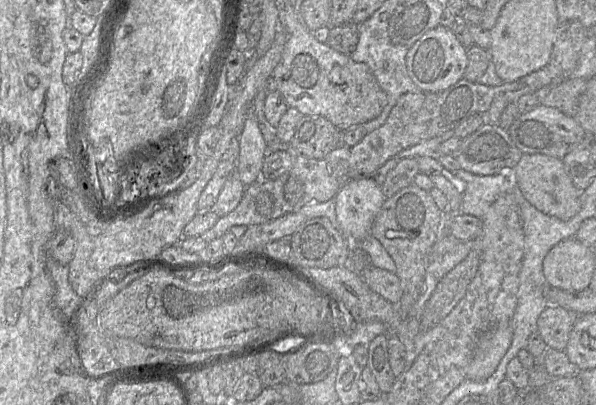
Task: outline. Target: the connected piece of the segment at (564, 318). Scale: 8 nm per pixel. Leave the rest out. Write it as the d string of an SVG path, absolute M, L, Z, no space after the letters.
M549 305L537 320L537 331L548 349L564 351L579 314L560 306Z

